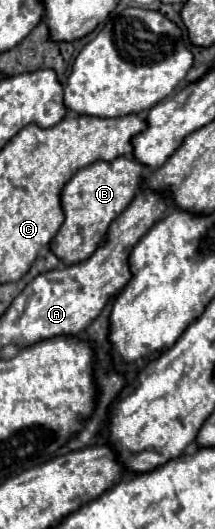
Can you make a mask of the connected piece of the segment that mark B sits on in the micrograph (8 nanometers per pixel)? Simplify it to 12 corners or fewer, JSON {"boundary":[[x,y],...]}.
{"boundary":[[134,158],[94,162],[60,192],[50,242],[64,264],[90,258],[140,190]]}

